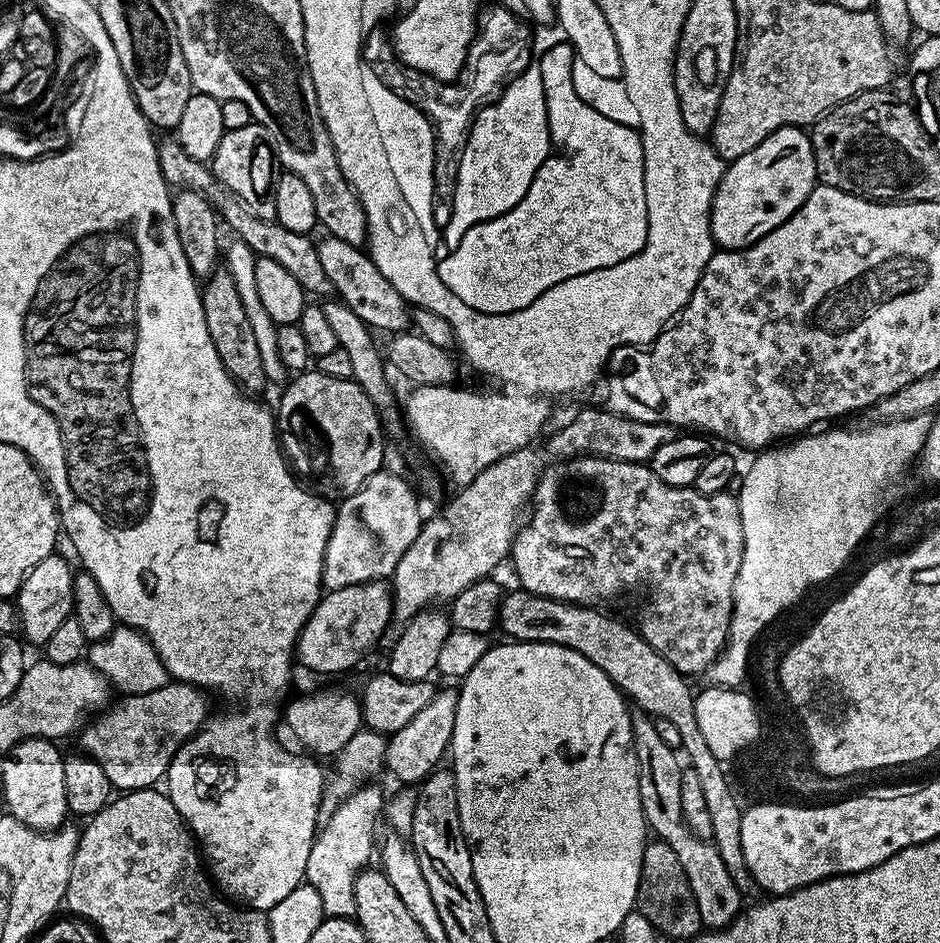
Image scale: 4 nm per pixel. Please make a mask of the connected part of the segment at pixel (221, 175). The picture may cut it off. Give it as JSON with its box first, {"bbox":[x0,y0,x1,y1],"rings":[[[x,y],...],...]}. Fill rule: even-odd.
{"bbox":[210,122,278,220],"rings":[[[255,122],[242,126],[242,130],[230,130],[224,133],[218,150],[210,161],[213,176],[227,191],[241,200],[252,213],[263,220],[276,219],[274,194],[278,161],[270,137],[261,124]]]}

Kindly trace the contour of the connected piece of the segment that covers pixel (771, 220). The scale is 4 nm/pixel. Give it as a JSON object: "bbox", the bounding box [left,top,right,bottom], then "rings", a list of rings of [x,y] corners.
{"bbox":[710,126,817,250],"rings":[[[800,126],[774,130],[774,134],[758,142],[754,150],[725,167],[724,177],[712,199],[710,230],[713,245],[720,250],[735,250],[758,243],[800,209],[817,183],[809,133]]]}

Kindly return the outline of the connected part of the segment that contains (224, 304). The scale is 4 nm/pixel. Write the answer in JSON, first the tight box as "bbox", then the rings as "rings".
{"bbox":[200,270,270,394],"rings":[[[217,270],[203,281],[200,301],[206,314],[206,330],[210,330],[210,338],[214,342],[214,350],[218,350],[218,358],[222,358],[222,366],[232,376],[233,382],[249,394],[260,394],[270,377],[262,368],[262,357],[258,350],[258,342],[254,342],[254,329],[246,319],[246,310],[242,306],[242,297],[234,286],[234,278],[226,270]]]}

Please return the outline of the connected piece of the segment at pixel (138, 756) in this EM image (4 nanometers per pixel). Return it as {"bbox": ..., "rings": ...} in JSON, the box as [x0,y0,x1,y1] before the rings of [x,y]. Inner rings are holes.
{"bbox":[79,680,209,793],"rings":[[[172,680],[166,686],[162,686],[162,690],[154,690],[141,696],[127,695],[121,704],[113,703],[107,711],[97,715],[95,719],[79,729],[79,751],[97,760],[102,770],[106,770],[106,778],[110,778],[113,789],[121,793],[159,785],[167,777],[168,767],[174,754],[178,754],[180,747],[194,733],[200,731],[209,719],[208,700],[204,696],[207,695],[195,684],[183,684],[181,680]]]}

